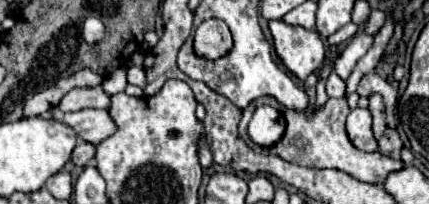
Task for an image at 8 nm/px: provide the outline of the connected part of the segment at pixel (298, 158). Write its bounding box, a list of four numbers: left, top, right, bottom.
[238,96,404,184]

